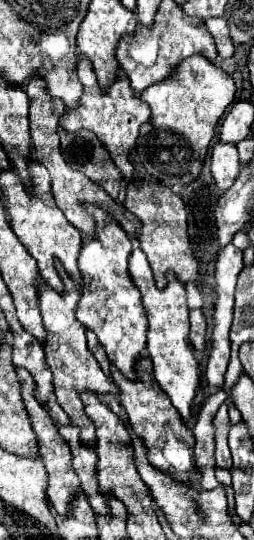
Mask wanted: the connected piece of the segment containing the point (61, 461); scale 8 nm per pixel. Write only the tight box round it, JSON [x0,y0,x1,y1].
[17,368,81,514]

